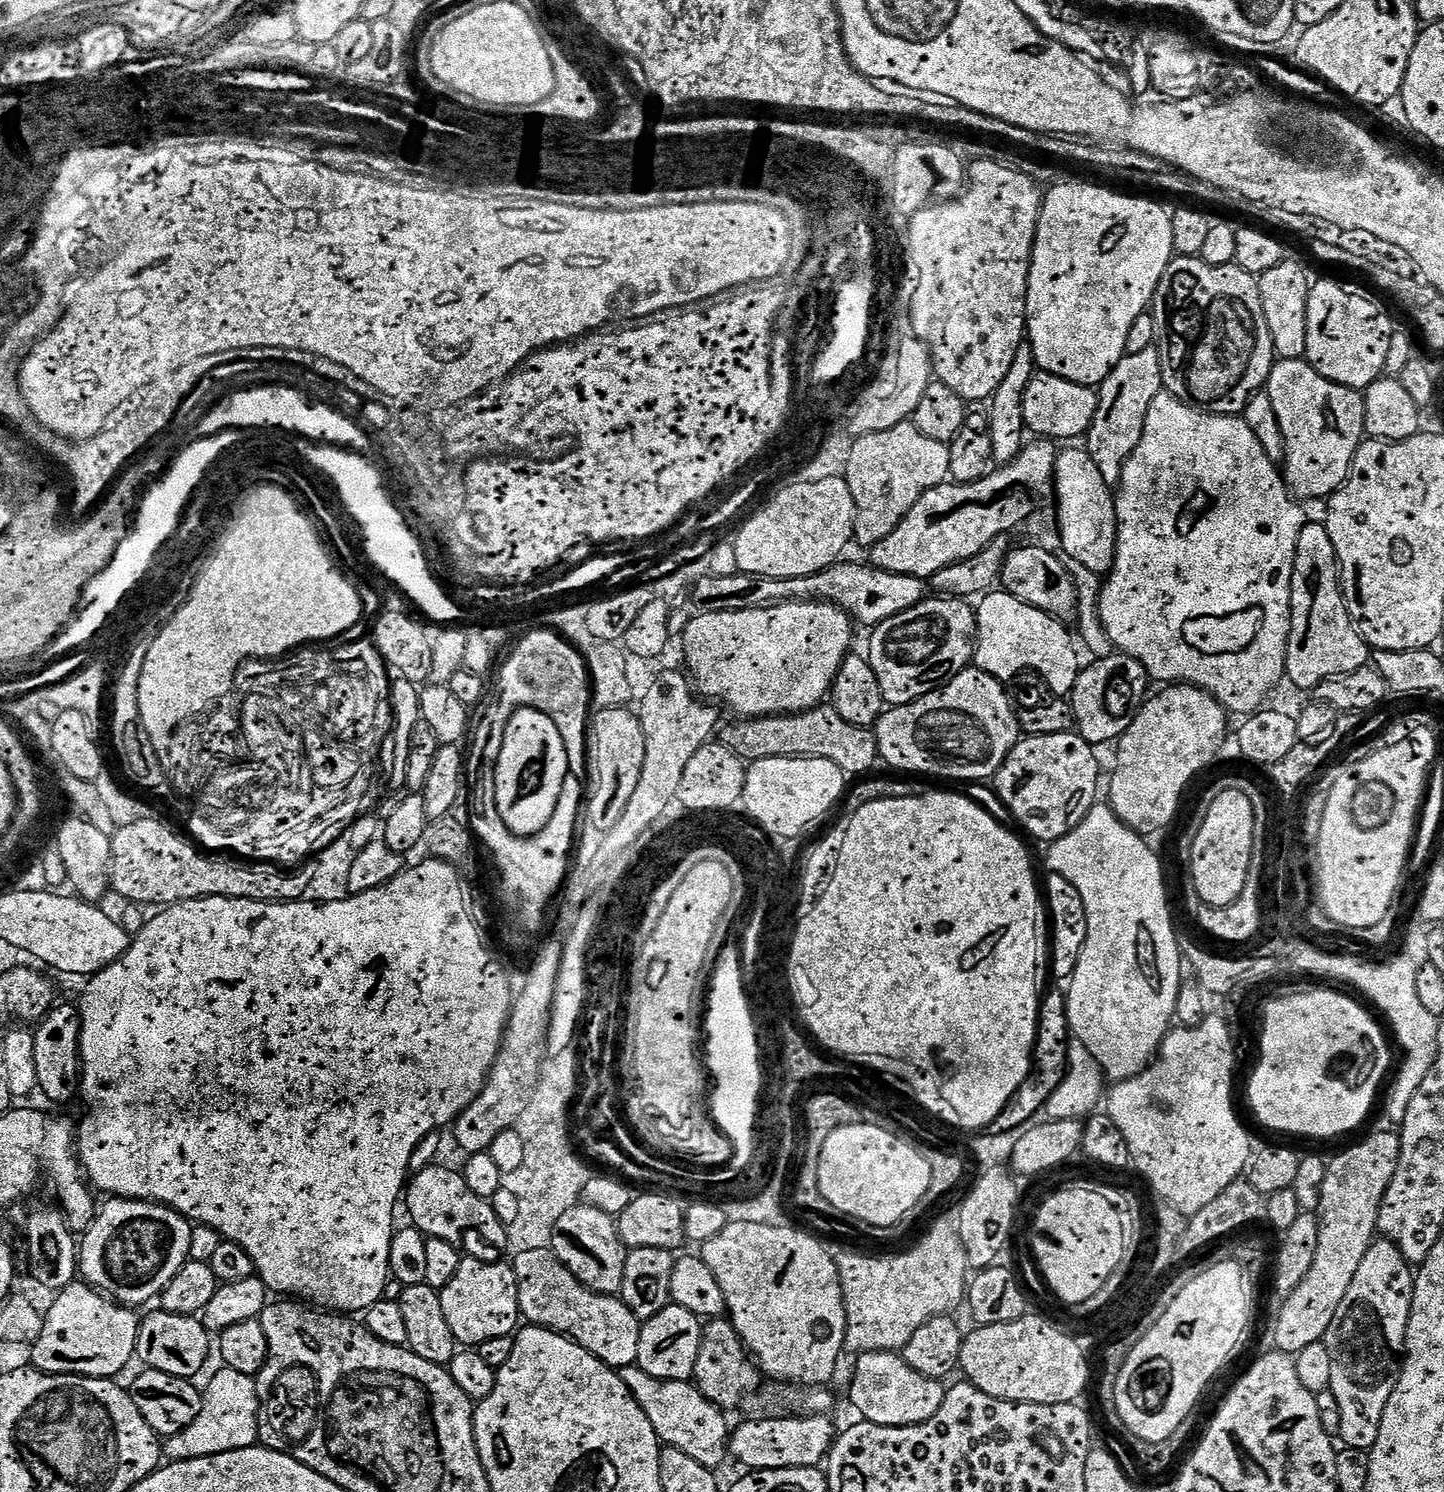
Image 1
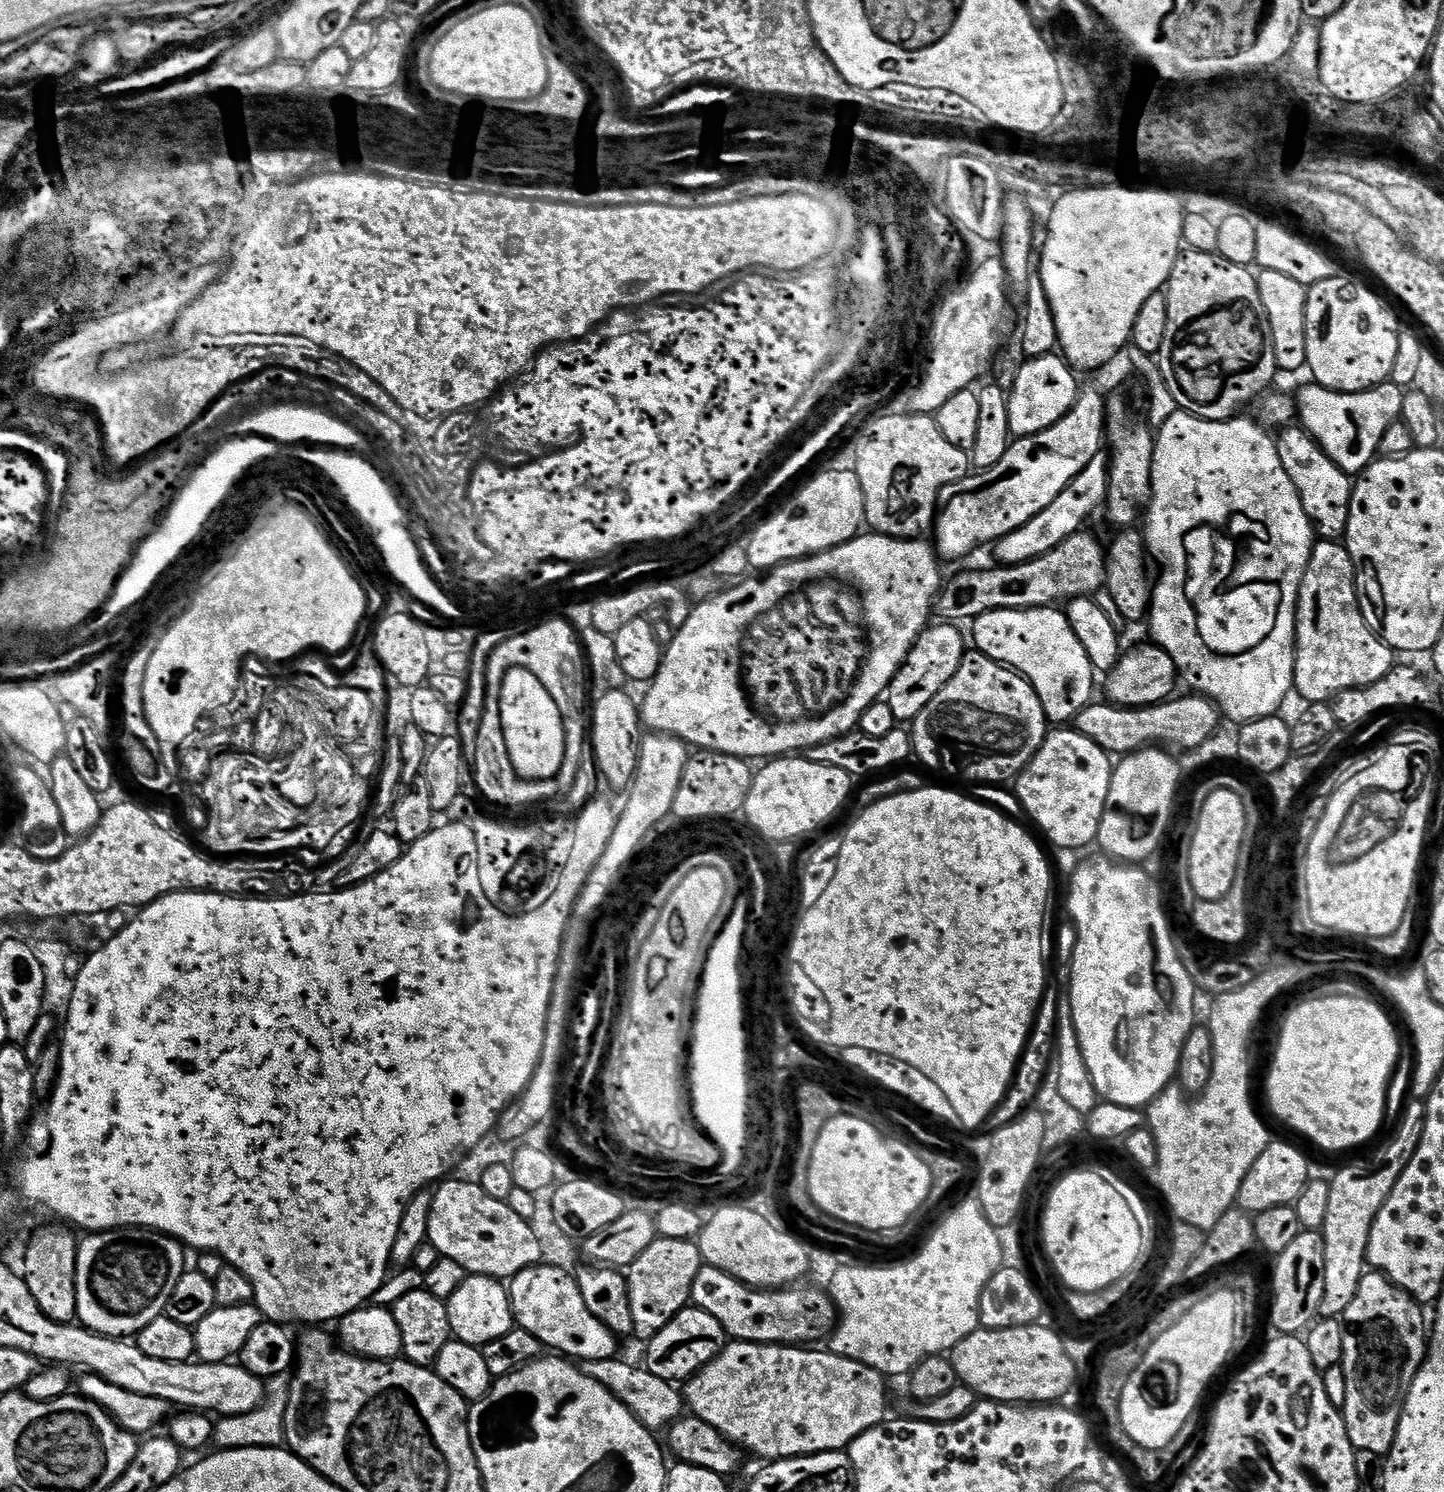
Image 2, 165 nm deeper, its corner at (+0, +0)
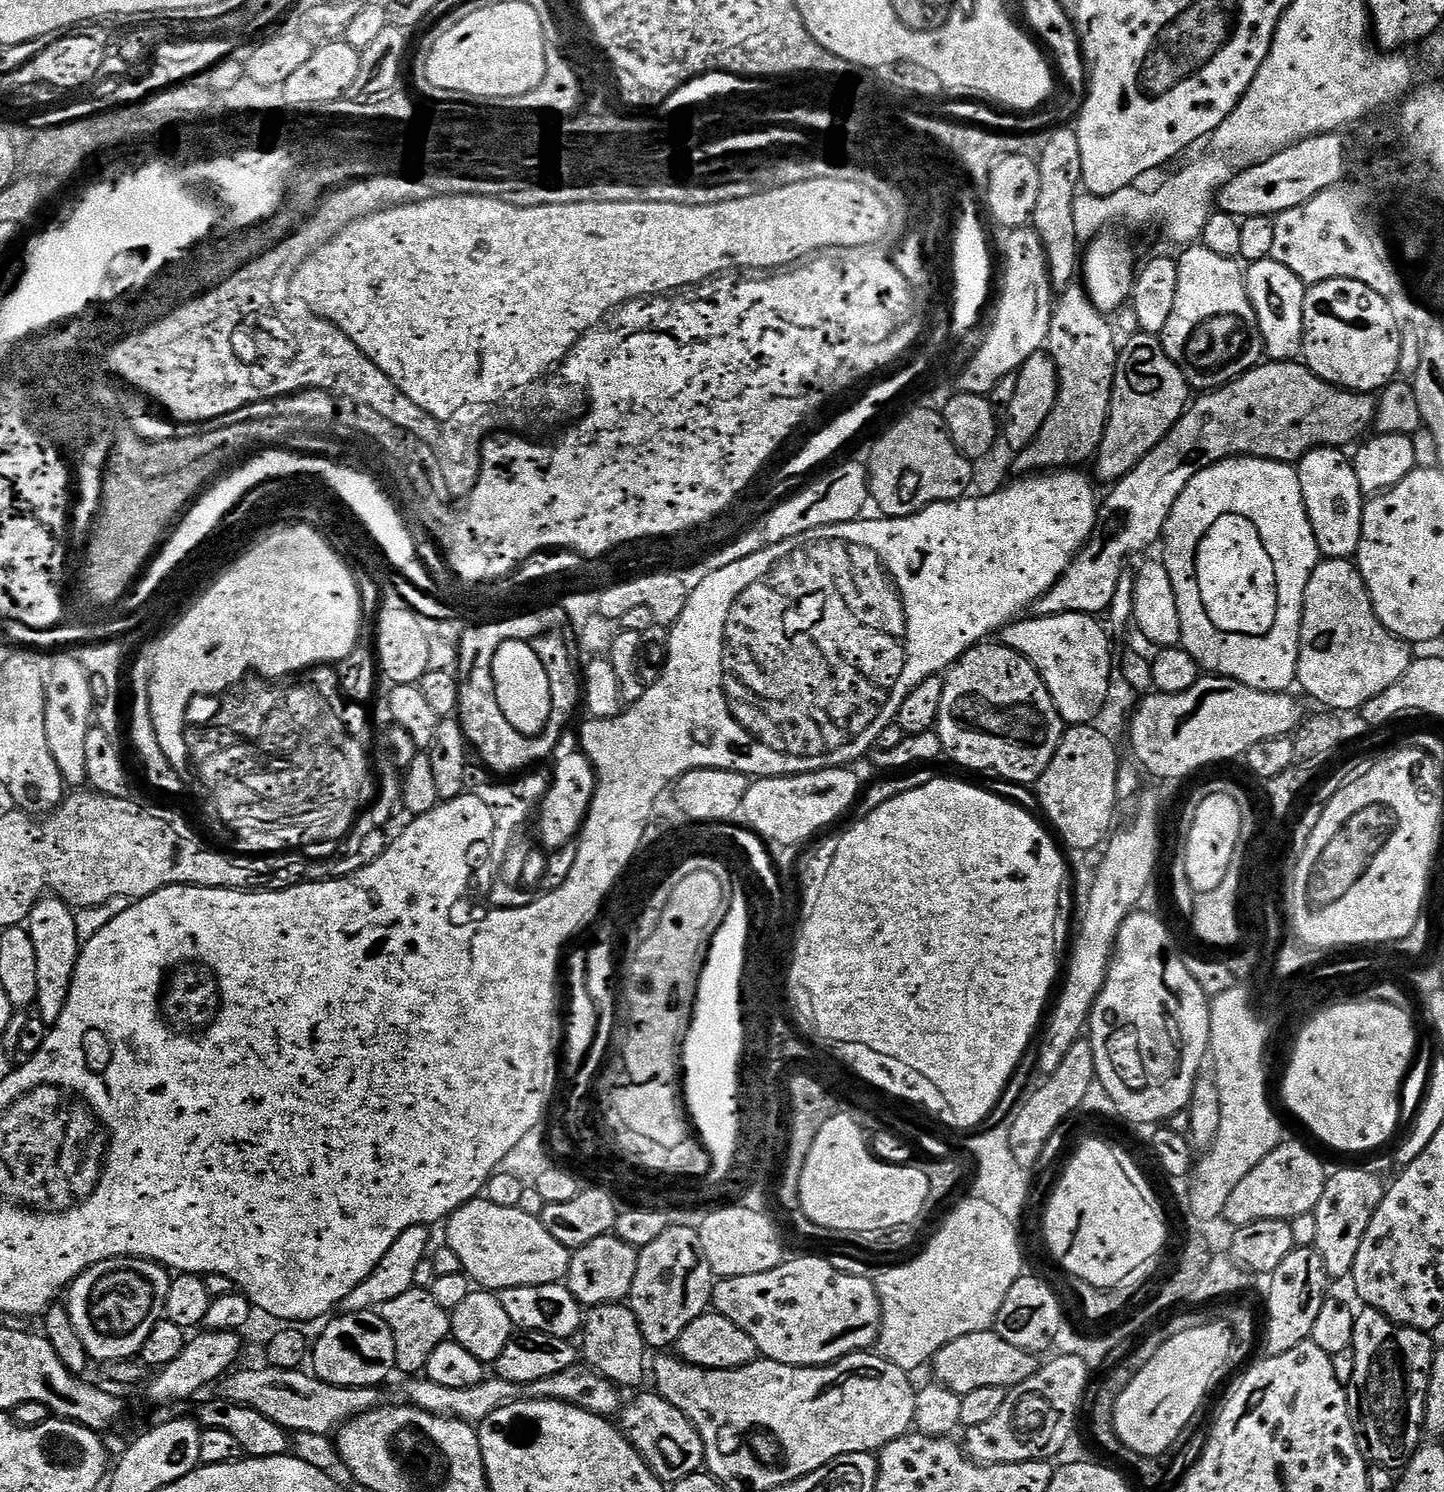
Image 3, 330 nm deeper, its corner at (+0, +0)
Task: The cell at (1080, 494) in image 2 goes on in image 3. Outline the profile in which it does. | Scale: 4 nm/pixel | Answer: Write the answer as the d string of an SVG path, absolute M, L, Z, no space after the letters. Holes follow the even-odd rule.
M1137 331L1136 335L1127 337L1125 344L1128 345L1119 349L1116 361L1108 424L1094 457L1095 479L1105 480L1108 486L1130 474L1144 455L1166 438L1190 403L1190 389L1184 371L1168 357L1160 336L1148 336Z

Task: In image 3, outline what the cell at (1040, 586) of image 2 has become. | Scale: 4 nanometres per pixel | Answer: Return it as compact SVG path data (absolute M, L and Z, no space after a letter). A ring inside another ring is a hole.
M1286 360L1261 362L1224 387L1213 388L1211 392L1197 395L1189 403L1180 421L1166 434L1166 438L1162 438L1162 442L1158 442L1154 450L1147 452L1138 462L1138 466L1130 470L1130 474L1111 485L1109 492L1112 493L1105 500L1103 497L1102 507L1098 512L1096 531L1080 549L1080 553L1072 559L1066 574L1062 574L1055 586L1034 605L1035 615L1086 614L1099 617L1107 613L1119 578L1122 577L1124 568L1129 567L1128 559L1135 552L1146 551L1155 540L1157 543L1163 537L1170 510L1174 510L1174 502L1178 502L1190 478L1194 478L1194 474L1198 474L1203 468L1214 466L1231 456L1257 456L1263 460L1277 460L1283 464L1295 465L1315 448L1344 448L1352 443L1355 445L1365 435L1363 432L1373 427L1377 407L1375 395L1338 388L1314 375L1303 363Z

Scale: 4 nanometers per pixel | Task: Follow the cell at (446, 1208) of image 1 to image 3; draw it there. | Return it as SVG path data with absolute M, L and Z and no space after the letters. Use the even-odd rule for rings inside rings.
M477 1198L466 1202L453 1216L446 1221L448 1240L446 1247L458 1254L458 1262L462 1262L464 1275L473 1285L484 1290L491 1290L499 1294L507 1288L518 1286L546 1286L561 1283L567 1277L572 1261L572 1252L558 1238L553 1238L550 1230L540 1221L539 1216L522 1214L519 1208L510 1206L494 1206L487 1198Z

